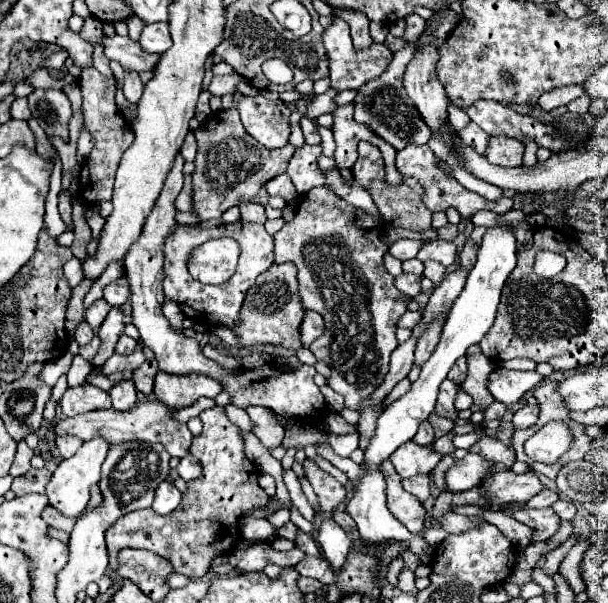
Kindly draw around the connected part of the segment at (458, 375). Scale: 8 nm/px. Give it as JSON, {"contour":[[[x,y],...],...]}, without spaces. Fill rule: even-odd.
{"contour":[[[460,357],[458,359],[458,363],[450,369],[450,381],[454,381],[454,383],[464,383],[466,381],[466,377],[468,377],[468,365],[466,365],[466,357]]]}

